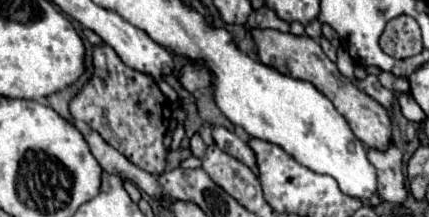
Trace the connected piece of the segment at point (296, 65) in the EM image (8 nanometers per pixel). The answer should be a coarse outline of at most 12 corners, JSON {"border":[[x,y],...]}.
{"border":[[253,29],[261,63],[313,83],[365,147],[387,151],[387,109],[317,41]]}

